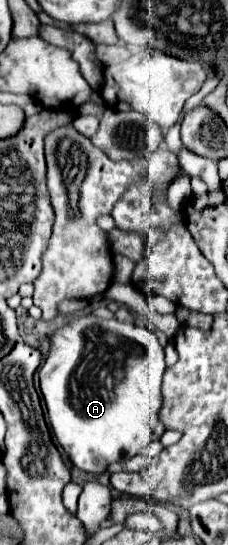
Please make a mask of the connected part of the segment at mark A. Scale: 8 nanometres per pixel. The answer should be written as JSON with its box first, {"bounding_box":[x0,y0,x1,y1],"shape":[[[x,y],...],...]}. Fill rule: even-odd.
{"bounding_box":[39,314,165,474],"shape":[[[93,314],[71,318],[51,336],[51,354],[39,368],[39,386],[45,398],[51,430],[75,468],[91,474],[105,472],[105,466],[137,456],[151,440],[159,440],[165,426],[159,420],[161,378],[165,372],[165,354],[157,336],[137,324],[125,324],[115,318],[101,320]]]}

